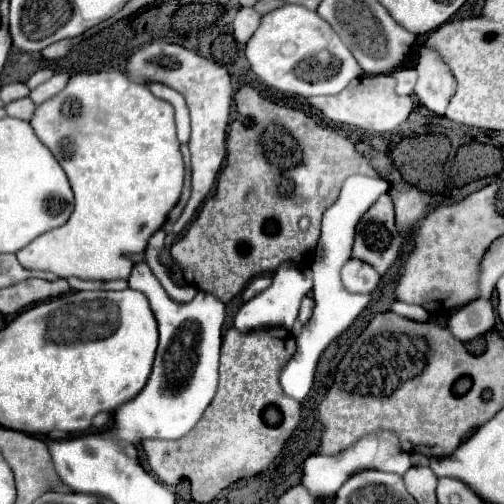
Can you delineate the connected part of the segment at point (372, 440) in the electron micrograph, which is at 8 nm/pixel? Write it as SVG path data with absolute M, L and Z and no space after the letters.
M376 430L372 434L362 436L356 444L350 448L342 450L336 456L322 456L314 454L304 462L304 476L302 476L302 486L306 486L316 498L322 496L332 496L338 492L338 488L356 472L362 470L382 470L382 472L396 472L396 474L406 474L406 470L412 468L412 456L402 450L400 440L396 434L388 430Z

